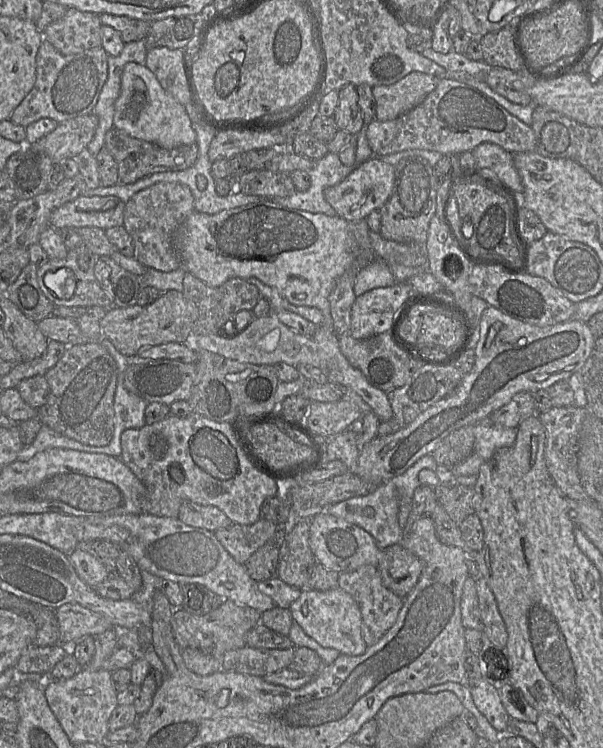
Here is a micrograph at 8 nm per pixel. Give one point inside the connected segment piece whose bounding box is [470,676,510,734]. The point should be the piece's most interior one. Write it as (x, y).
(485, 695)

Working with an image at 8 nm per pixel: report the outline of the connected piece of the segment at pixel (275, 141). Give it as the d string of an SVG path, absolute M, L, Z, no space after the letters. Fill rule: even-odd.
M280 129L270 131L227 130L216 133L212 140L208 156L212 162L218 159L228 159L261 148L291 149L292 143L281 134Z

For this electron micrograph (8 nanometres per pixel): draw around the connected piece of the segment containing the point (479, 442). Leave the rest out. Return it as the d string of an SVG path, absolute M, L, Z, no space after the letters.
M489 417L474 425L475 441L473 453L489 460L501 448L515 443L517 428L507 428L494 424Z

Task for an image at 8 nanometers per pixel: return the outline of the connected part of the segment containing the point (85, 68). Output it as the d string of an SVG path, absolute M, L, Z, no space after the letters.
M43 40L36 56L35 84L21 103L14 109L9 120L16 125L27 127L29 124L42 118L50 118L60 123L92 113L101 89L108 77L107 57L107 53L101 46L79 54L64 55L50 42Z

